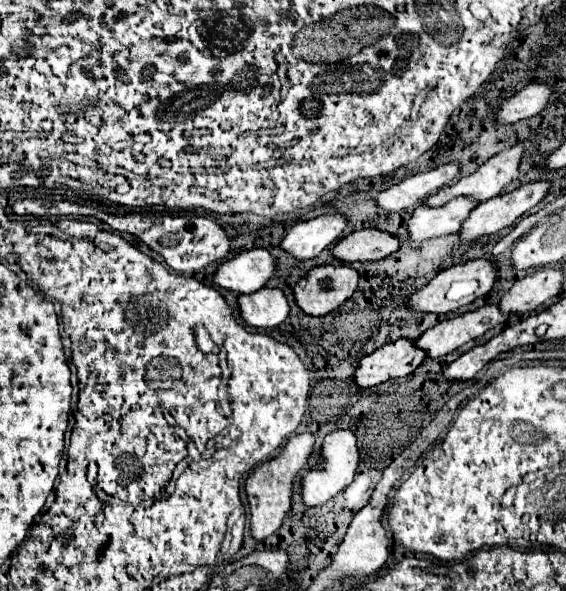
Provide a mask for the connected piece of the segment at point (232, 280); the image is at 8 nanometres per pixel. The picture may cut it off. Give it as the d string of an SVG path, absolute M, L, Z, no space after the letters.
M249 249L231 261L219 265L213 281L235 293L255 293L277 271L275 257L269 249Z

